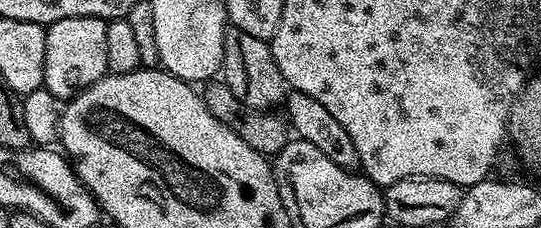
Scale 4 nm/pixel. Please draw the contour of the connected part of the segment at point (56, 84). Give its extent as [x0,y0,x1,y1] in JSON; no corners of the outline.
[43,17,108,101]

